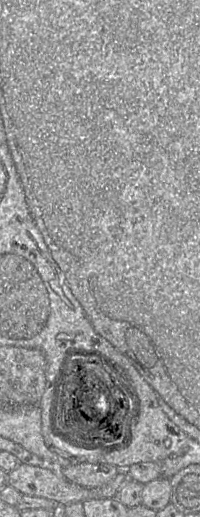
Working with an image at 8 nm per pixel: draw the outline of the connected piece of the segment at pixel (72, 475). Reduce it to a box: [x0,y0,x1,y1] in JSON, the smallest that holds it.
[57,463,126,487]

